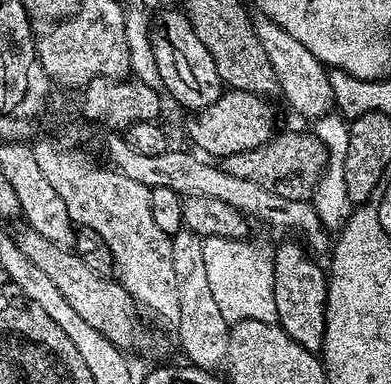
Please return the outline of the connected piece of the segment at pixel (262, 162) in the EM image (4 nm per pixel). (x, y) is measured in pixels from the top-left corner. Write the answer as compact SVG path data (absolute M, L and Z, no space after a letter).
M278 132L267 143L255 147L251 151L239 151L239 155L231 155L220 162L219 168L227 175L236 179L250 180L257 183L264 190L269 191L281 200L309 201L317 189L319 179L325 174L325 166L329 163L329 156L323 143L312 132L309 133L281 133Z

